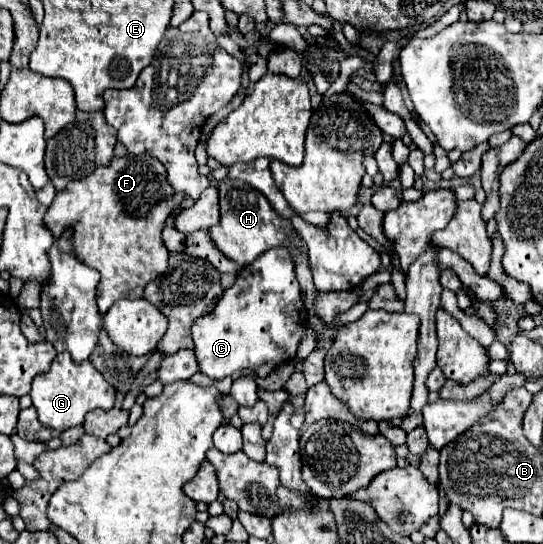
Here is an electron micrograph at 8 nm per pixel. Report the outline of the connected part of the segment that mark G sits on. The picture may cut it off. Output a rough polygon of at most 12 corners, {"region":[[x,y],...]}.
{"region":[[57,354],[29,394],[57,432],[111,410],[115,392],[87,360]]}

